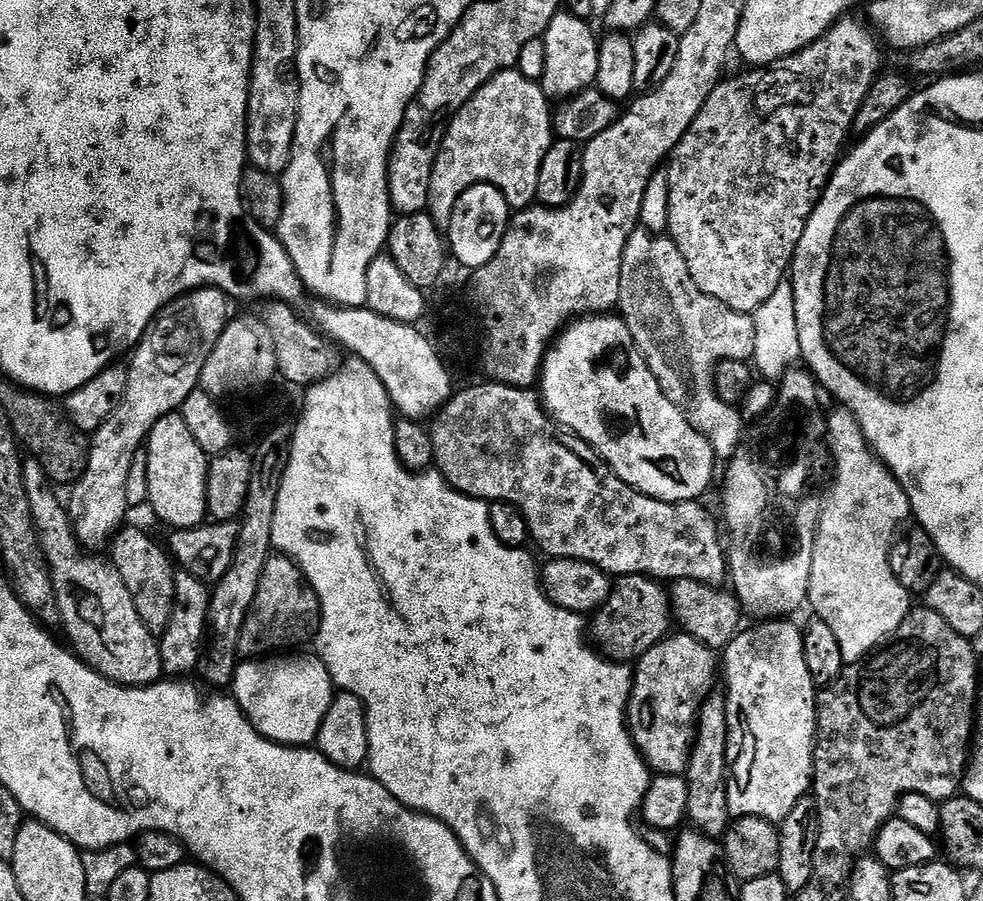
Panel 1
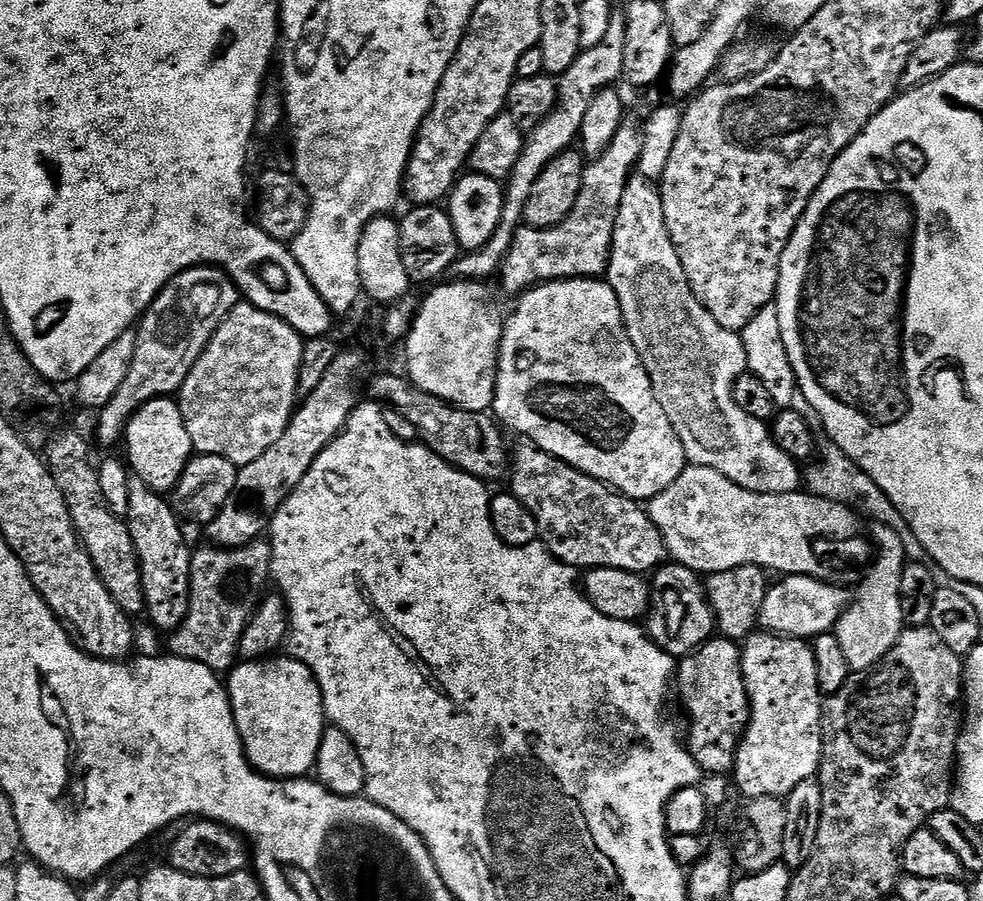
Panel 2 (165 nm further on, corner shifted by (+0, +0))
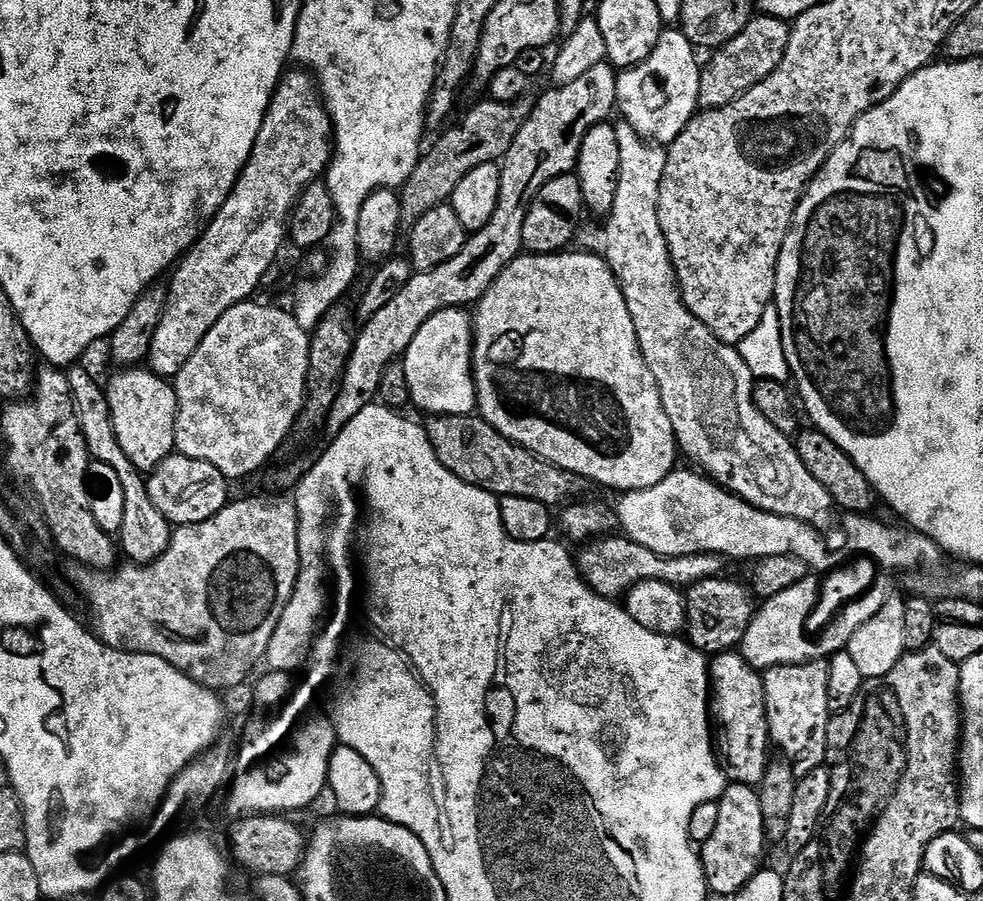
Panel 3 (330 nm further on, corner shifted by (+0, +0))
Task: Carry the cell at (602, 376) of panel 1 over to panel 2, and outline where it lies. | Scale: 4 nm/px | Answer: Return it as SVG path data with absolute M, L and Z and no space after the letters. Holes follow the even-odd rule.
M600 278L549 280L529 288L517 300L512 317L505 319L500 339L495 415L551 456L565 460L631 500L647 502L662 494L682 475L689 458L650 382L640 351L626 330L614 290Z

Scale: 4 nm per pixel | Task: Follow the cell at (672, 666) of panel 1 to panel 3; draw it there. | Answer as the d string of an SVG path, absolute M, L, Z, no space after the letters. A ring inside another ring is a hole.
M739 651L717 652L711 657L710 716L714 721L714 747L725 777L733 784L759 786L770 763L764 677Z

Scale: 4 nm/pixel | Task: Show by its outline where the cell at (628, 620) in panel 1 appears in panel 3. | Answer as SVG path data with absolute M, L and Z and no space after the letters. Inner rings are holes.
M712 576L708 580L700 580L687 589L688 622L686 639L705 654L733 651L744 640L746 630L754 615L754 596L747 587L744 588L736 580L724 580L720 576Z

